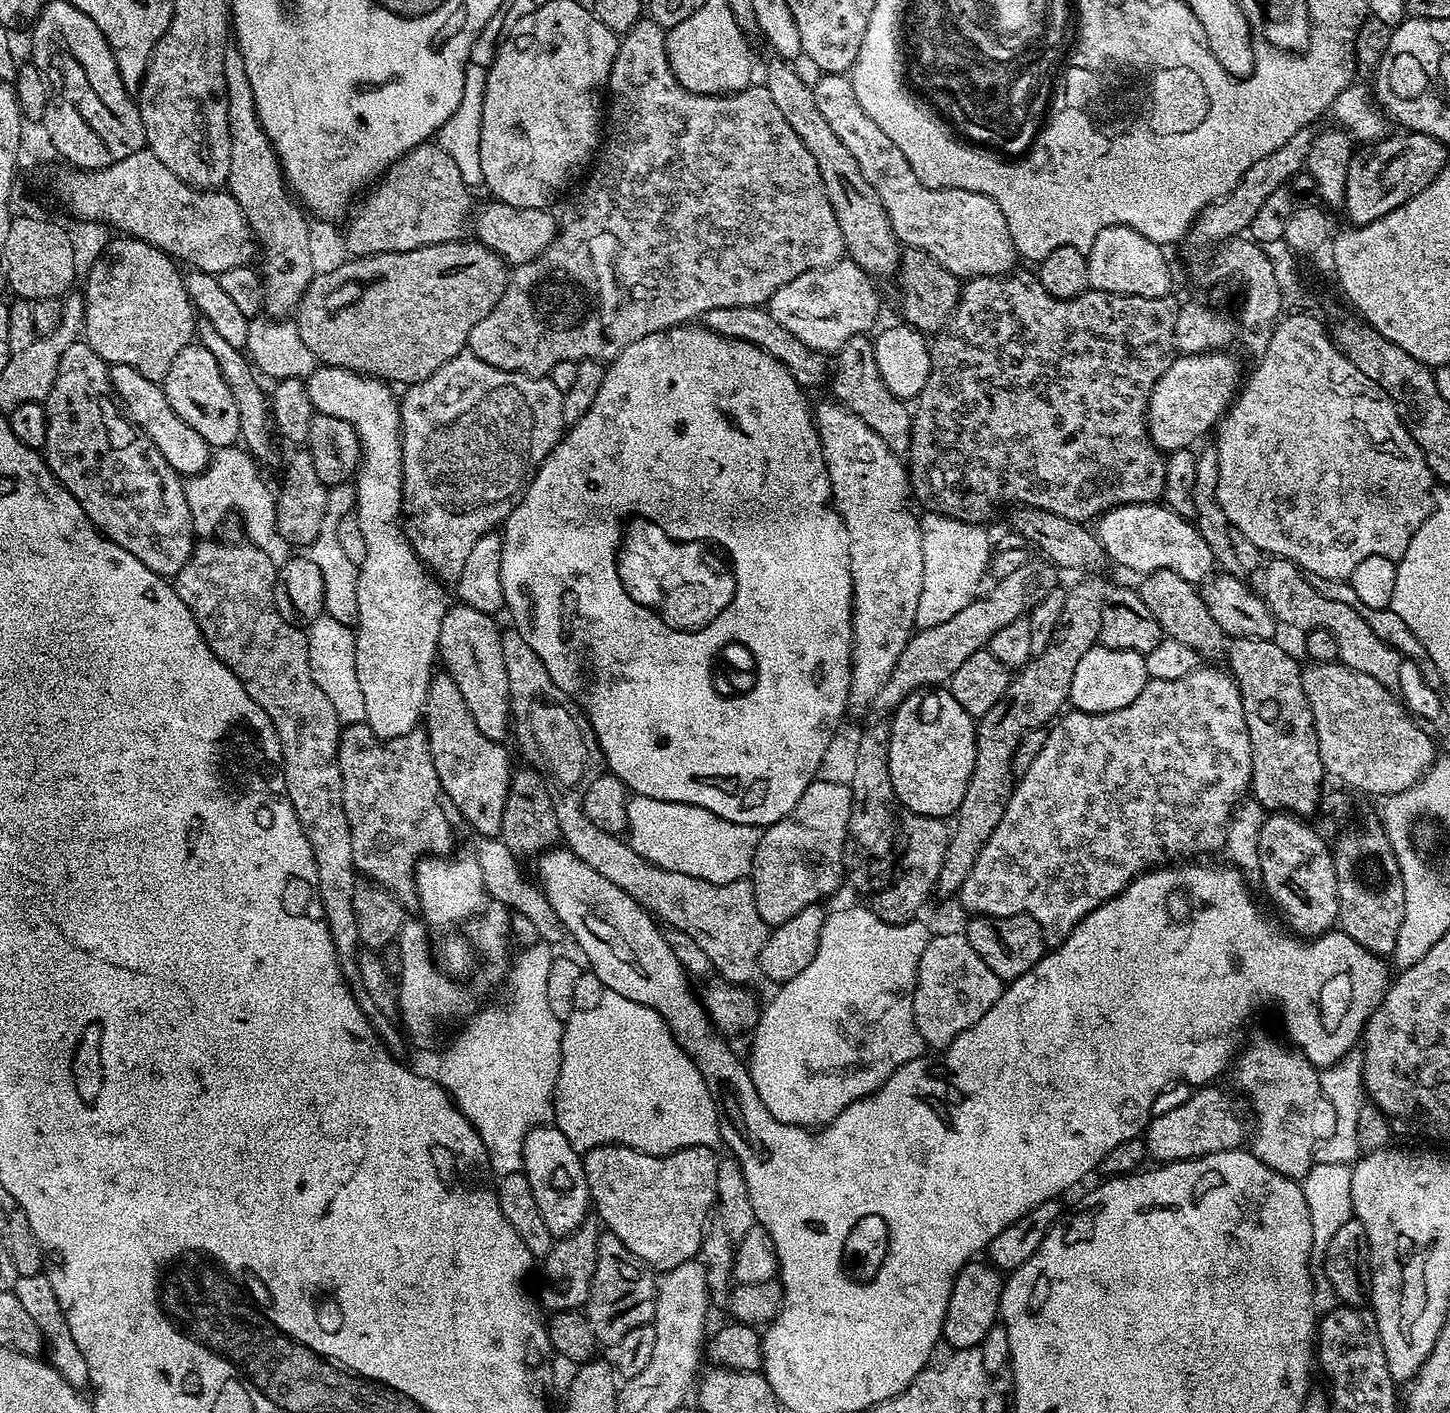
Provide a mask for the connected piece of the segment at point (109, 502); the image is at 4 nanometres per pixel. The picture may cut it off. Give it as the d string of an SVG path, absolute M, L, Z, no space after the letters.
M86 342L71 344L64 351L62 362L58 362L54 386L50 386L48 399L43 401L48 425L42 455L58 483L74 494L78 506L86 510L90 522L107 540L122 546L122 550L130 550L130 554L134 554L142 566L150 566L154 574L175 578L182 566L186 566L192 549L198 543L190 518L190 506L186 506L184 480L179 472L172 469L170 462L162 458L158 446L154 446L150 438L146 438L131 420L122 415L114 399L112 383L108 380L108 369L109 365L98 358Z

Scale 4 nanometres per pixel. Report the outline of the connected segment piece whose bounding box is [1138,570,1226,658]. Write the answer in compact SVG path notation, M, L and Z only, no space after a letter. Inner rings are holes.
M1172 570L1150 572L1141 580L1144 581L1138 584L1138 591L1142 602L1146 602L1150 614L1158 618L1158 626L1167 639L1190 646L1190 650L1194 650L1202 658L1225 655L1226 637L1218 622L1214 622L1210 610L1206 610L1203 595L1198 591L1197 585L1174 574Z

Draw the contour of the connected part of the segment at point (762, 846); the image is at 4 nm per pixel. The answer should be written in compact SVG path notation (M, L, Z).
M817 778L798 798L794 810L761 831L752 863L752 889L758 914L770 926L790 922L794 914L824 902L845 879L844 843L852 809L852 785Z

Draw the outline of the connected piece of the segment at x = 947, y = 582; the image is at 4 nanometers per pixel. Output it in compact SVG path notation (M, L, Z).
M929 511L920 522L922 530L922 594L918 594L916 628L938 626L958 610L966 610L972 600L977 599L980 579L989 571L994 547L988 541L987 527L955 520Z

